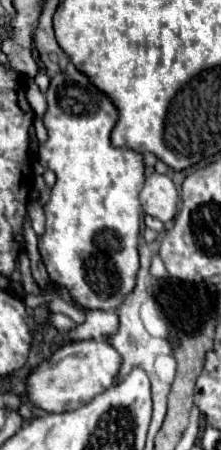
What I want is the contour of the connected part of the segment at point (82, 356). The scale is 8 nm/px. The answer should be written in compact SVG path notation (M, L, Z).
M73 341L65 343L51 353L51 359L41 361L35 371L31 371L25 379L27 399L47 411L47 413L63 413L79 409L89 403L95 395L109 389L117 377L121 357L107 341Z

